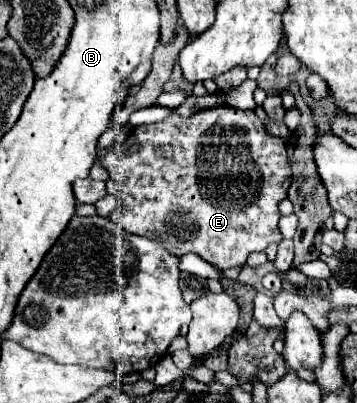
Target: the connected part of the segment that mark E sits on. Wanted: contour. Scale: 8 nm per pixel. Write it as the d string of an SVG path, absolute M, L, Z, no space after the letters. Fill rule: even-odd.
M222 105L222 107L214 107L214 109L206 109L200 111L188 119L182 119L178 115L172 115L160 123L152 123L152 125L140 125L136 127L124 141L114 143L104 159L102 159L104 167L108 169L110 177L116 181L118 185L118 207L116 211L110 215L122 229L136 233L136 235L144 235L144 237L152 237L158 239L160 243L168 243L164 245L168 253L182 257L186 253L196 253L200 255L204 261L208 261L210 265L214 265L216 269L228 269L228 267L240 267L246 263L246 257L252 251L264 251L268 245L278 243L280 231L278 231L278 219L280 219L280 211L278 211L278 203L282 199L286 199L286 191L290 187L290 165L288 165L288 151L286 151L286 143L280 137L274 137L268 133L266 125L258 119L258 115L254 111L242 111L242 109L234 109L230 105Z

